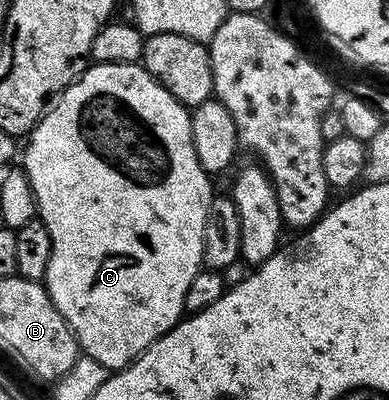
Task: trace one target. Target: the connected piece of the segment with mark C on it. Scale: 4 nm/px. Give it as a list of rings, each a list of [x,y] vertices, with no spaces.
[[[92,63],[79,76],[75,77],[67,88],[58,93],[55,105],[44,111],[39,122],[26,137],[27,149],[22,149],[21,167],[27,173],[33,186],[35,200],[39,204],[38,219],[45,222],[49,230],[49,238],[53,238],[53,258],[49,258],[49,270],[45,287],[51,301],[65,318],[71,332],[79,342],[79,347],[86,355],[97,358],[101,366],[109,370],[126,368],[132,360],[139,359],[145,349],[157,338],[170,332],[184,315],[185,294],[187,287],[199,276],[204,267],[203,235],[205,234],[205,214],[213,199],[211,192],[212,177],[197,162],[197,154],[193,150],[193,134],[191,133],[191,113],[183,107],[165,86],[161,86],[149,75],[146,68],[138,63],[109,64]]]

